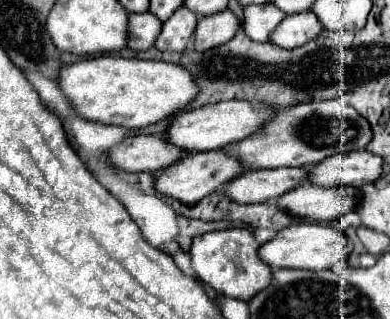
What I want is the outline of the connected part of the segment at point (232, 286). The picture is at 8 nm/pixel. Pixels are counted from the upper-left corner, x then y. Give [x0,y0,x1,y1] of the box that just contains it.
[191,228,273,302]

